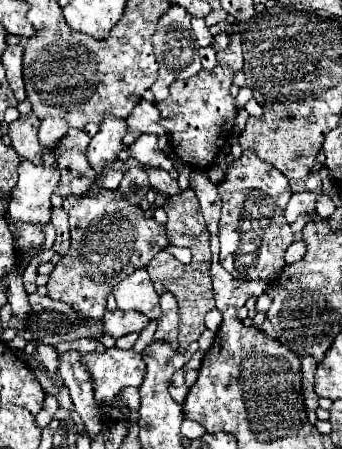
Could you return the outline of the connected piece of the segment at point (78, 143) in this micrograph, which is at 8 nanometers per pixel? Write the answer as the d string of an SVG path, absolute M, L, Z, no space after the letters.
M70 130L68 136L56 146L54 154L58 156L56 162L62 174L56 194L78 196L78 194L84 194L94 184L96 172L86 158L88 142L90 142L90 136L84 130Z

